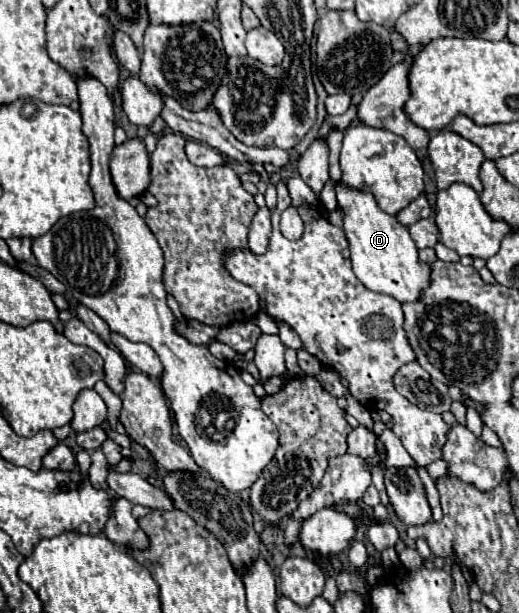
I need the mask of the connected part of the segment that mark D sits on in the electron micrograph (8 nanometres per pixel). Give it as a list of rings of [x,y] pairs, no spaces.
[[[341,183],[337,189],[337,205],[343,209],[343,229],[349,239],[353,271],[357,279],[371,291],[391,295],[399,303],[421,299],[421,291],[431,285],[431,267],[417,255],[417,247],[409,231],[393,217],[381,211],[371,193],[351,191]]]

